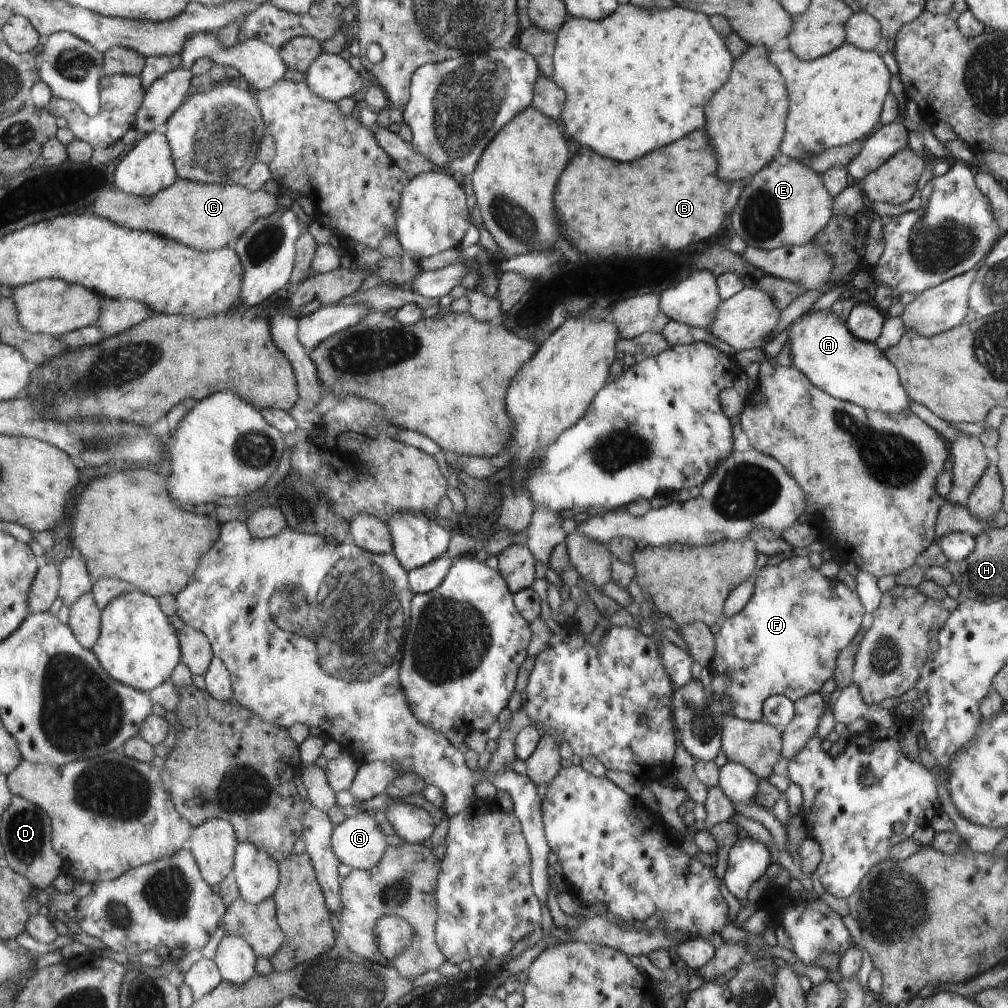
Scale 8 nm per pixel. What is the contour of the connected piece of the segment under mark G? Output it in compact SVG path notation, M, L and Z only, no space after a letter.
M366 812L348 817L335 826L331 846L340 864L359 870L377 867L388 847L379 822Z

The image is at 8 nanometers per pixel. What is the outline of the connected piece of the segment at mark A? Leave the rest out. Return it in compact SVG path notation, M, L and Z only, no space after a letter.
M830 310L802 315L790 326L789 338L793 366L829 396L884 414L909 409L910 401L895 366L874 343L852 336L846 323Z

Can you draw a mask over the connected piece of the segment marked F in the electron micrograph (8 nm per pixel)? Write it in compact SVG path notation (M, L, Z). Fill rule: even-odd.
M789 555L788 557L781 558L779 560L771 561L768 565L764 566L754 577L754 594L750 598L750 602L746 604L745 608L736 616L726 618L720 631L715 634L717 648L716 654L713 656L713 661L709 665L709 669L714 676L726 674L728 676L728 689L726 692L727 699L730 701L730 710L734 717L744 721L762 721L763 720L763 704L770 698L770 696L788 695L790 702L794 703L804 696L814 694L822 689L822 686L826 684L830 678L834 675L836 669L836 660L842 649L846 648L854 636L858 634L860 630L860 622L862 622L862 616L864 616L864 606L860 604L856 592L852 592L850 588L846 588L842 582L839 582L837 578L830 579L825 578L820 574L818 569L814 569L808 557L796 557Z

